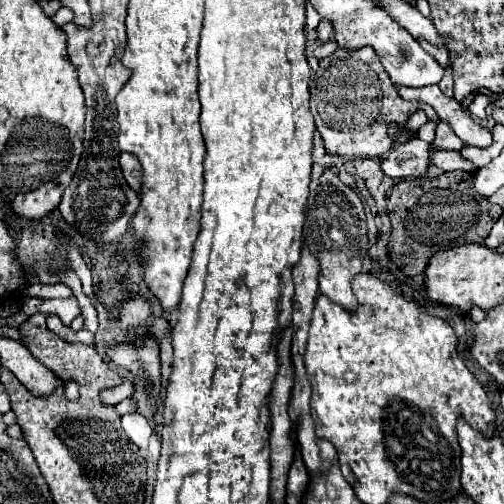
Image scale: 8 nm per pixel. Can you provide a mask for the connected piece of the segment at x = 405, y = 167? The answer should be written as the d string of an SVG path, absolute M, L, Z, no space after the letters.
M421 139L401 141L397 149L393 149L387 159L381 161L381 171L387 177L407 179L421 177L429 167L429 145Z

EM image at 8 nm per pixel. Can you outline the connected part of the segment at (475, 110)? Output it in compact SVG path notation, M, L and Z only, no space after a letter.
M478 94L474 97L474 100L470 103L469 110L472 114L476 115L480 119L486 119L486 107L494 102L496 98L494 96L489 97L482 94Z

